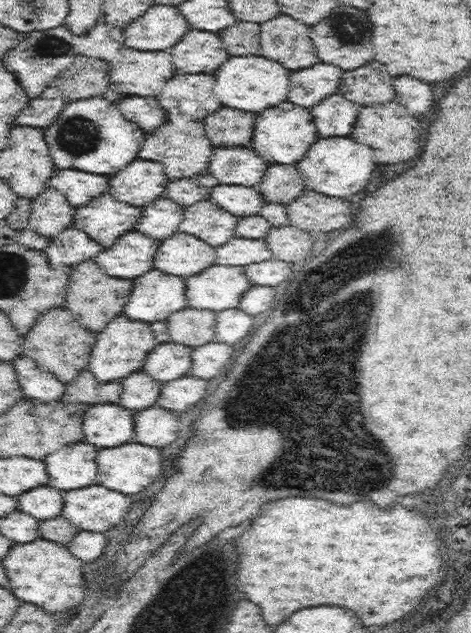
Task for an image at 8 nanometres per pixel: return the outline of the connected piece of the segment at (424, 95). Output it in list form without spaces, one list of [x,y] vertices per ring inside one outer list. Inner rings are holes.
[[[399,78],[395,84],[395,94],[395,102],[403,104],[409,114],[427,114],[435,104],[433,88],[415,78]]]

